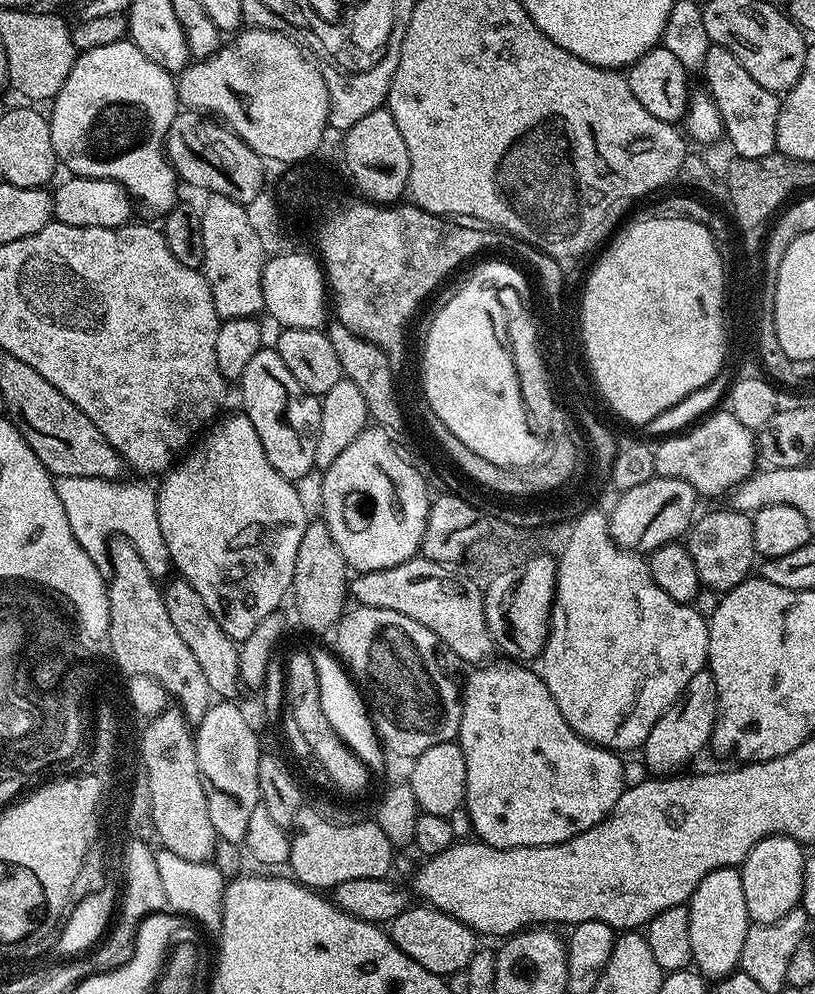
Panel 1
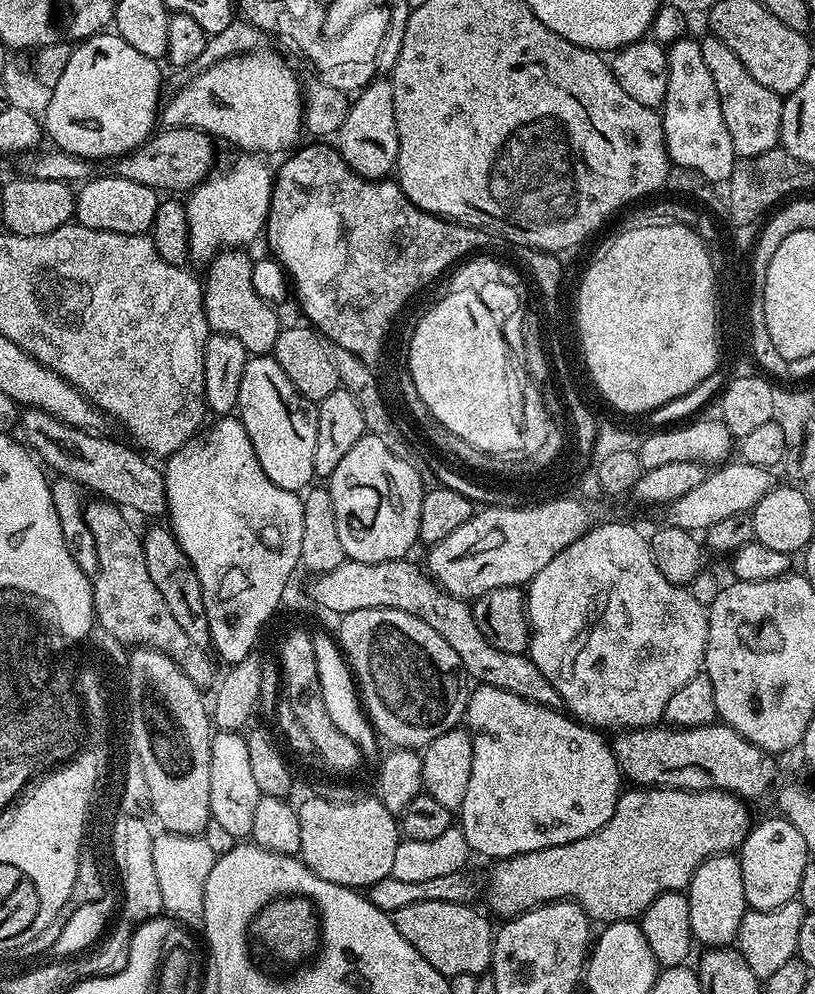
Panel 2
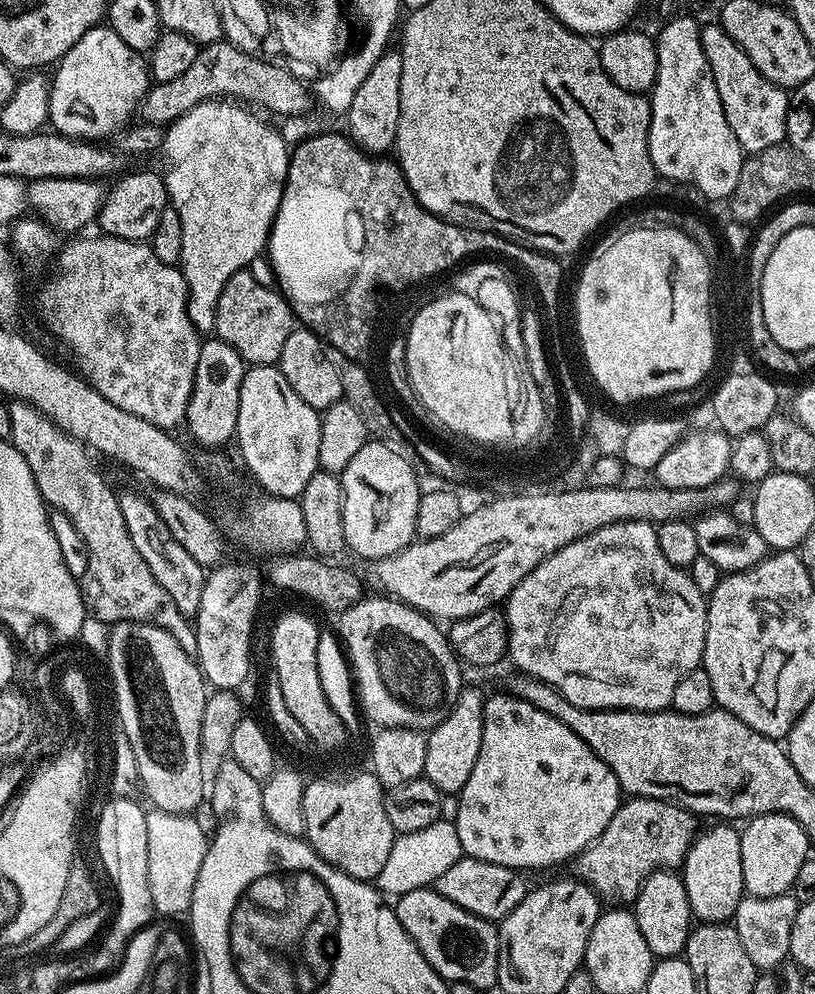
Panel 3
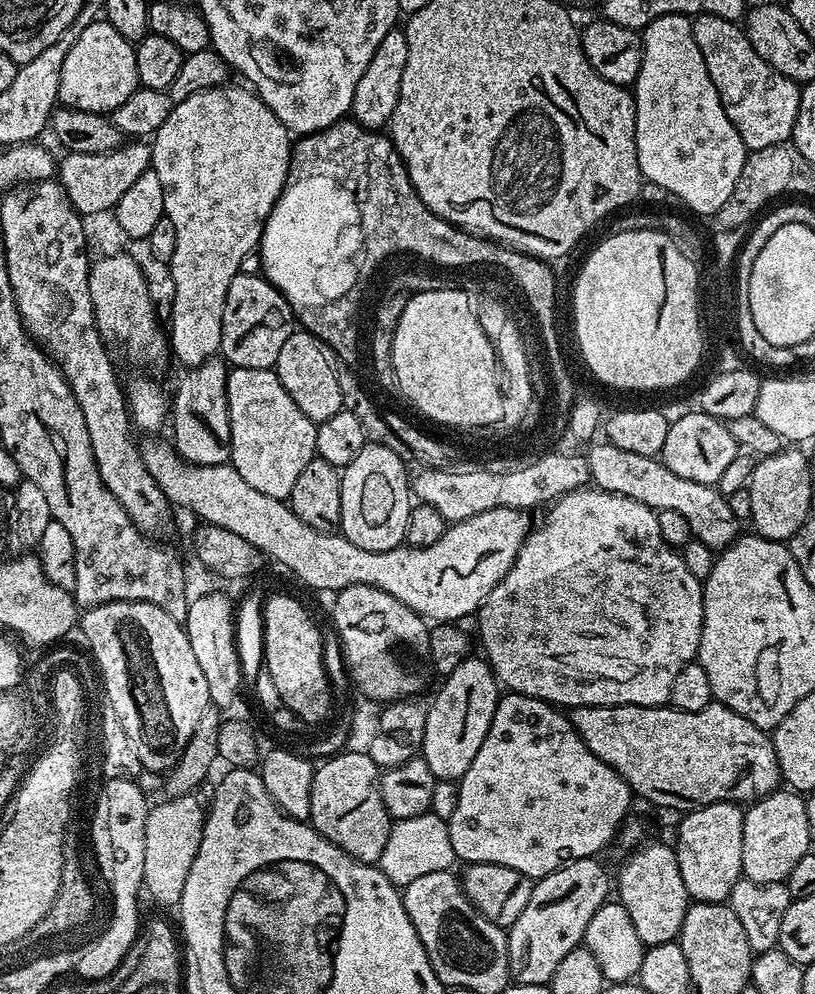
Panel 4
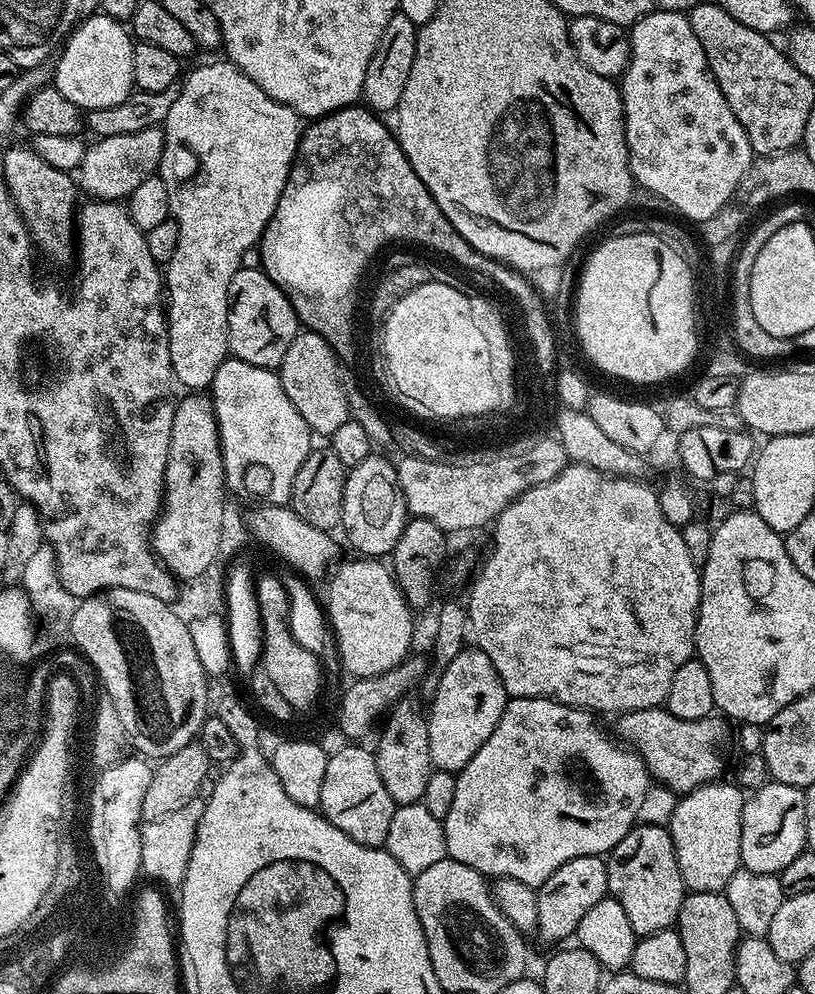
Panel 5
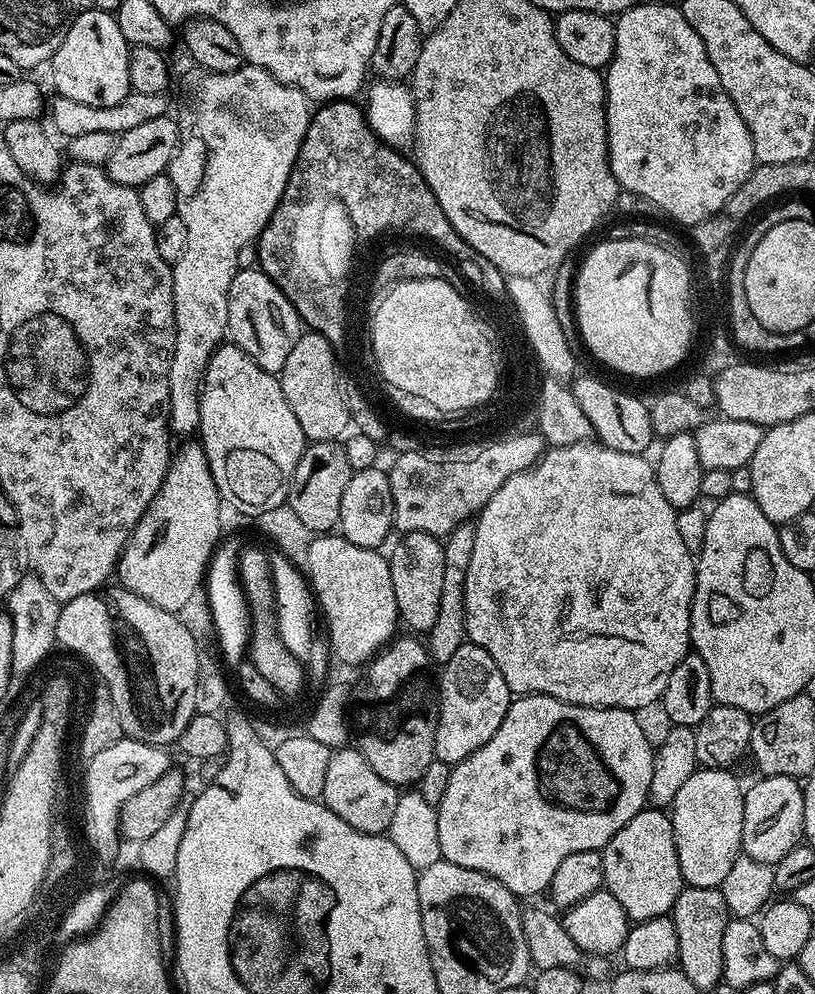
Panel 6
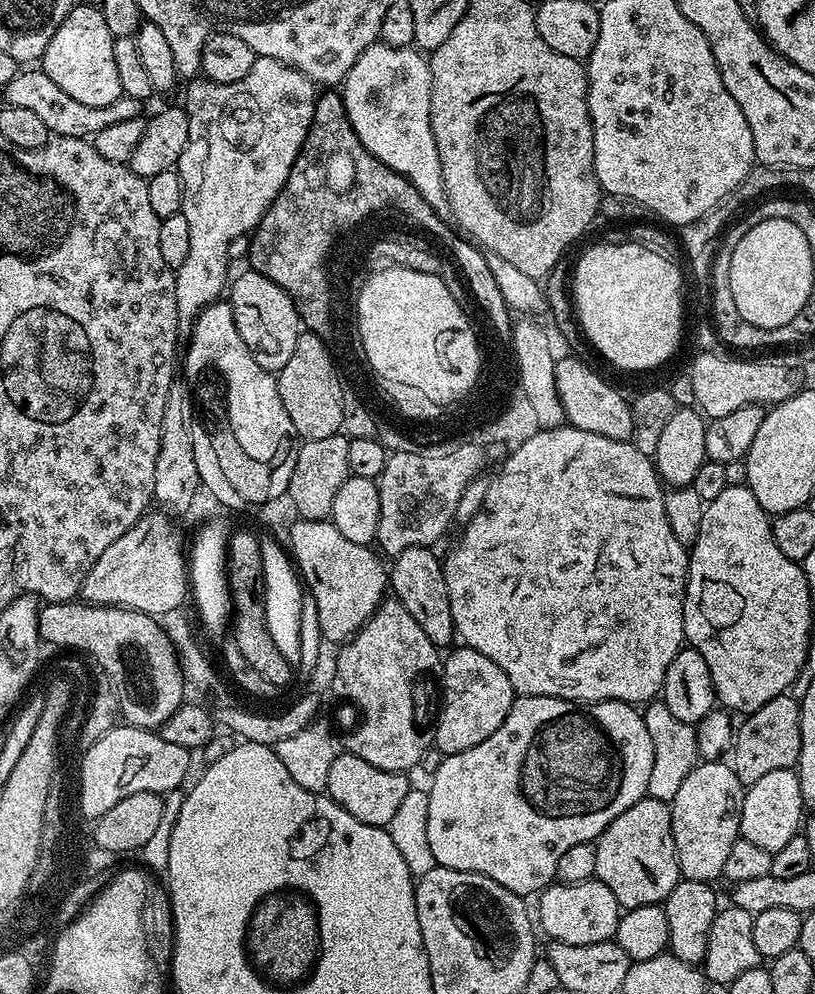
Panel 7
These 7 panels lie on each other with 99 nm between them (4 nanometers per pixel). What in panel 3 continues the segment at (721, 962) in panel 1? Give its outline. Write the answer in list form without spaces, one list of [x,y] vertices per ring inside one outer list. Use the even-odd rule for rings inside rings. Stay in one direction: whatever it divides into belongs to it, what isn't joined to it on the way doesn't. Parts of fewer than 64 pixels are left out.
[[[716,822],[713,828],[699,833],[693,840],[682,865],[682,879],[686,886],[686,898],[690,898],[693,917],[702,924],[722,924],[731,921],[738,910],[738,902],[744,899],[742,878],[742,842],[740,832],[731,823]]]

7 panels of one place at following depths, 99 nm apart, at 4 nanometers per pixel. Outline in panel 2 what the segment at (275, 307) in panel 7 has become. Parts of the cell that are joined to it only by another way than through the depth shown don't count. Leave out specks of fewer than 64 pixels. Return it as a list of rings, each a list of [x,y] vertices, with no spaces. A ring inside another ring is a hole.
[[[225,250],[212,259],[207,267],[208,281],[203,281],[204,313],[206,322],[212,332],[221,332],[227,336],[238,338],[242,346],[250,354],[271,353],[274,342],[278,338],[282,321],[275,307],[265,304],[254,290],[253,257],[247,256],[244,250]]]

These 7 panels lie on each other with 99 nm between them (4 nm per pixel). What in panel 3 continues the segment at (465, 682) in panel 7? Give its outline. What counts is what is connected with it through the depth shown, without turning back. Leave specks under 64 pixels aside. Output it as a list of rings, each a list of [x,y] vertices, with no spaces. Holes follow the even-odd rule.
[[[461,688],[460,696],[454,702],[448,717],[427,733],[426,762],[422,776],[442,794],[459,794],[470,778],[470,770],[474,770],[474,762],[478,762],[485,699],[485,693],[480,693],[476,688]]]

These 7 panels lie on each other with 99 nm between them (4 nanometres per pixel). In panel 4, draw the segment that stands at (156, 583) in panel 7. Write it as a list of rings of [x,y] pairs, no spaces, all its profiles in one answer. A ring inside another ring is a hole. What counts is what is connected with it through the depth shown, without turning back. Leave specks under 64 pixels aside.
[[[213,358],[197,368],[187,369],[170,400],[170,428],[174,447],[183,460],[190,464],[227,464],[232,454],[230,438],[230,410],[228,409],[228,374],[230,368],[223,359]]]

